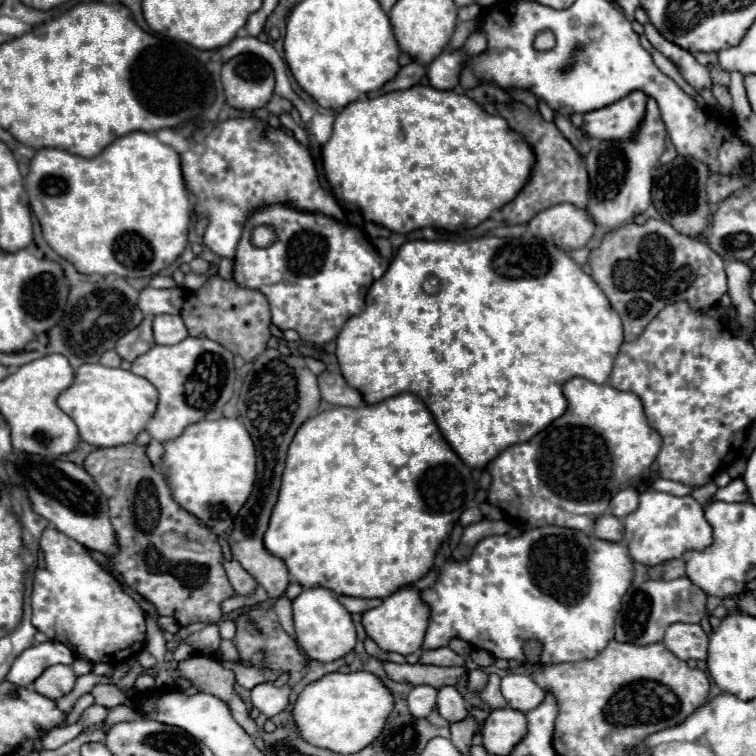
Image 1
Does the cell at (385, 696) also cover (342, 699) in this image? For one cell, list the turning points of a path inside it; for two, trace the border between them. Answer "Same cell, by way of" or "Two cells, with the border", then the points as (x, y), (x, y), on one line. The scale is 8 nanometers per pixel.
Same cell, by way of (345, 701)

